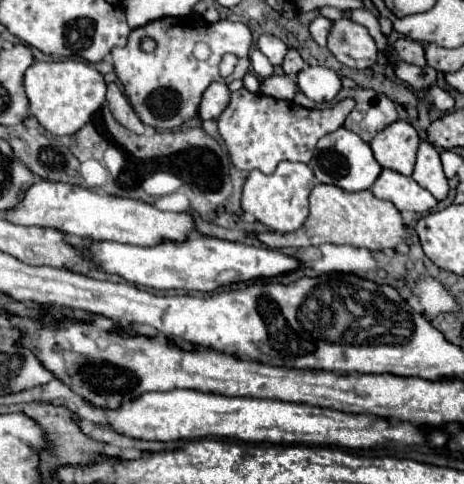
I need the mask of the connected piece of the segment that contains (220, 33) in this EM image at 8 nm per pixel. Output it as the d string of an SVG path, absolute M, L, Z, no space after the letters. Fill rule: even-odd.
M161 18L135 28L129 34L127 46L113 48L111 56L115 74L123 84L123 90L139 120L157 130L173 130L197 118L201 96L211 82L233 82L249 72L251 44L251 30L243 22L219 20L215 24L203 26L191 18ZM143 38L155 40L157 46L153 52L141 50ZM225 54L235 54L239 58L233 74L227 78L219 74L219 62Z

